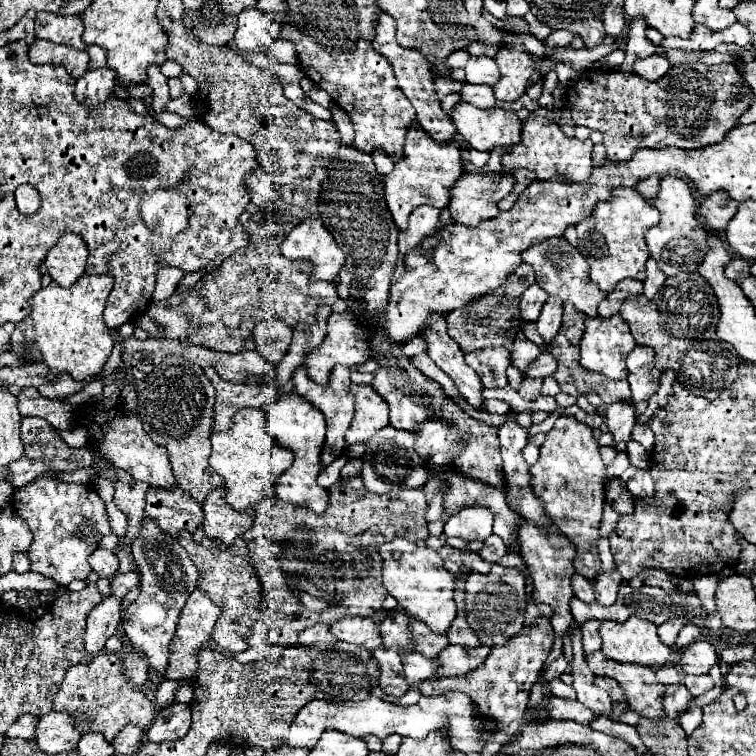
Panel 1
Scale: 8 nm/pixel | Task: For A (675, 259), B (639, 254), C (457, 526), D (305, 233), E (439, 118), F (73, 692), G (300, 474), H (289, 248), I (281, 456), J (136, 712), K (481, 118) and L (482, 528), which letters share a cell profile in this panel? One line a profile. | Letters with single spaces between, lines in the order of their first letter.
A
B
C L
D H
E
F J
G
I
K

